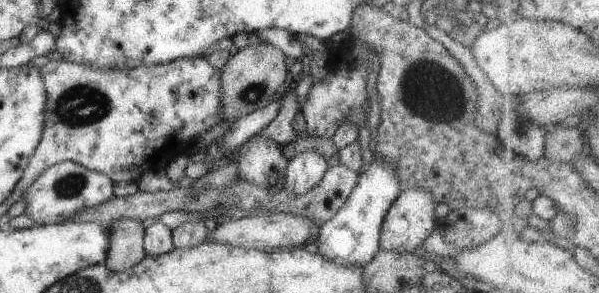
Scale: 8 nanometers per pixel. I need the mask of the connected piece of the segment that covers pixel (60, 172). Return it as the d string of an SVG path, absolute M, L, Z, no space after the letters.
M64 160L44 169L27 189L23 190L21 197L24 195L27 201L24 213L32 219L34 225L57 224L62 220L73 221L79 209L92 207L114 196L113 184L105 173Z

